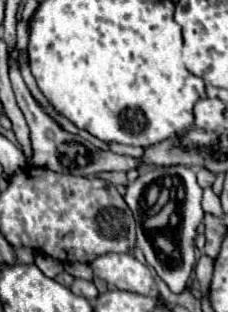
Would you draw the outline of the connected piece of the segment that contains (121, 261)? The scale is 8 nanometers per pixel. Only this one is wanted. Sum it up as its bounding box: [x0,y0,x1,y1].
[91,253,153,295]

